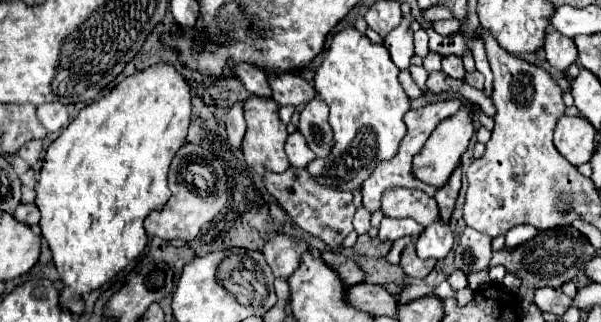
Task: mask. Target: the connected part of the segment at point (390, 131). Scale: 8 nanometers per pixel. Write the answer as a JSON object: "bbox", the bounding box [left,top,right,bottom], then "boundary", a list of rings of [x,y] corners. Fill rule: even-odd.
{"bbox":[307,28,409,192],"boundary":[[[355,28],[335,34],[313,82],[315,92],[329,104],[329,124],[333,128],[333,148],[329,156],[325,160],[315,158],[307,164],[309,174],[321,186],[327,184],[345,190],[351,176],[355,176],[357,192],[379,162],[391,160],[397,154],[399,144],[407,134],[403,116],[409,110],[409,96],[401,88],[397,76],[399,68],[385,46],[373,44]],[[357,148],[361,148],[361,156]]]}

